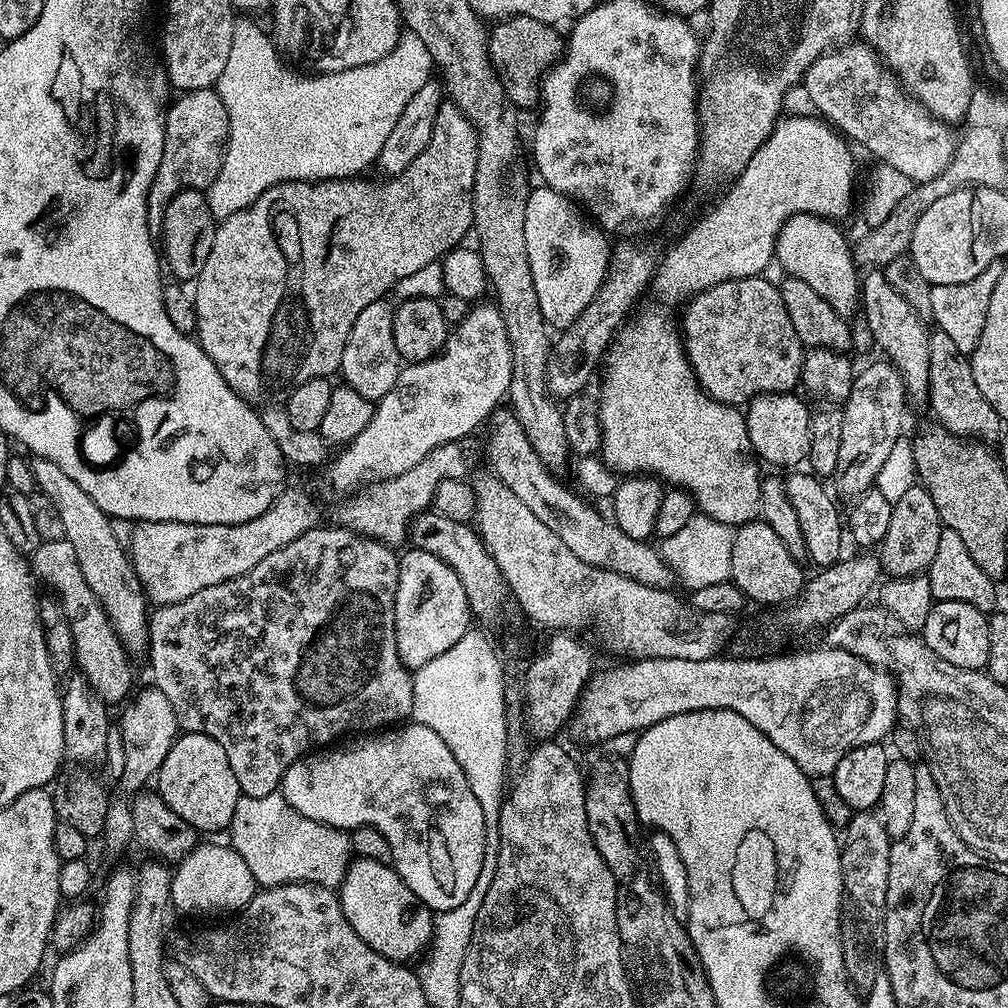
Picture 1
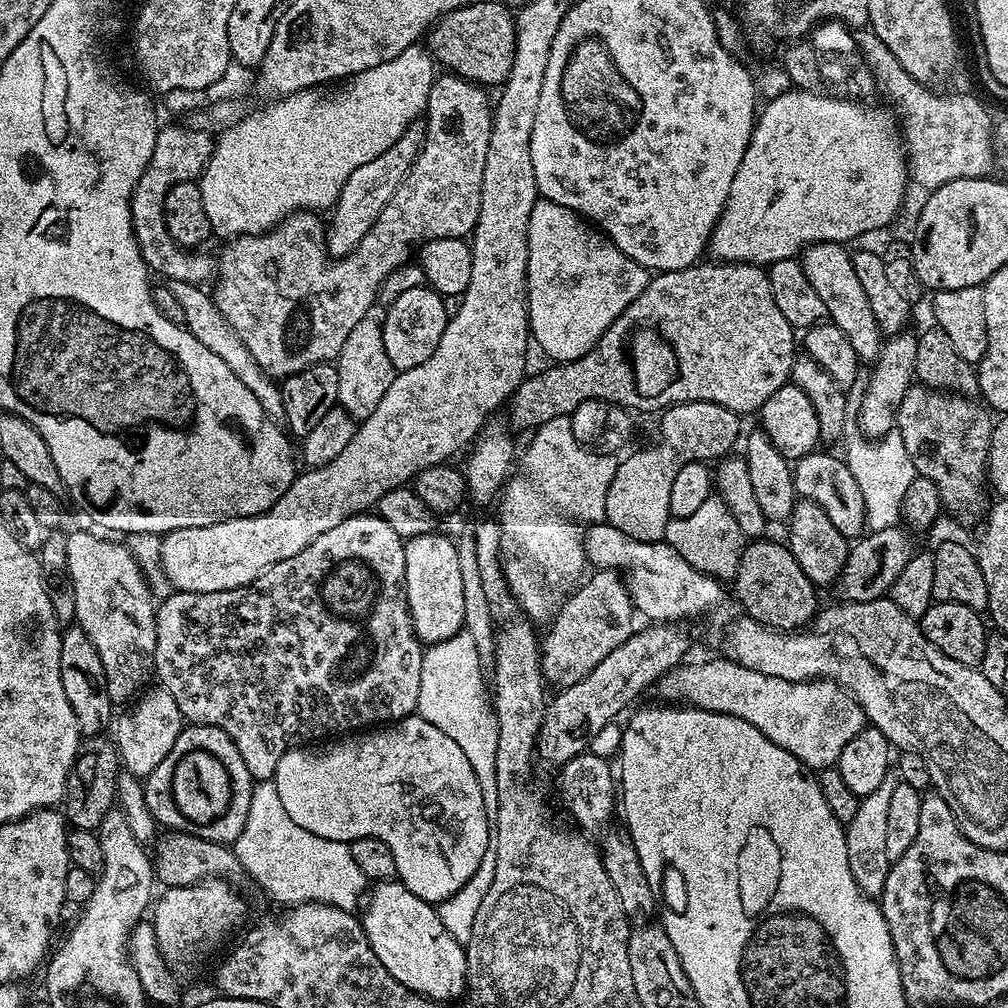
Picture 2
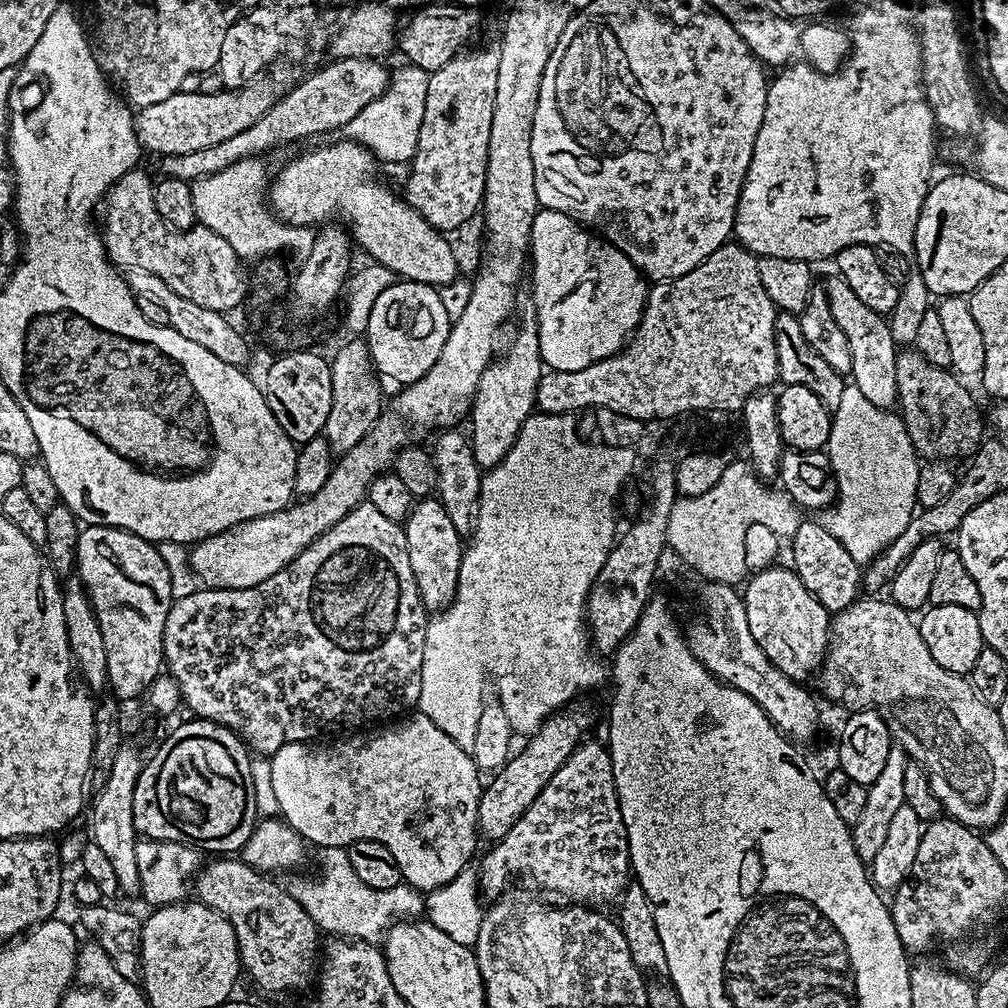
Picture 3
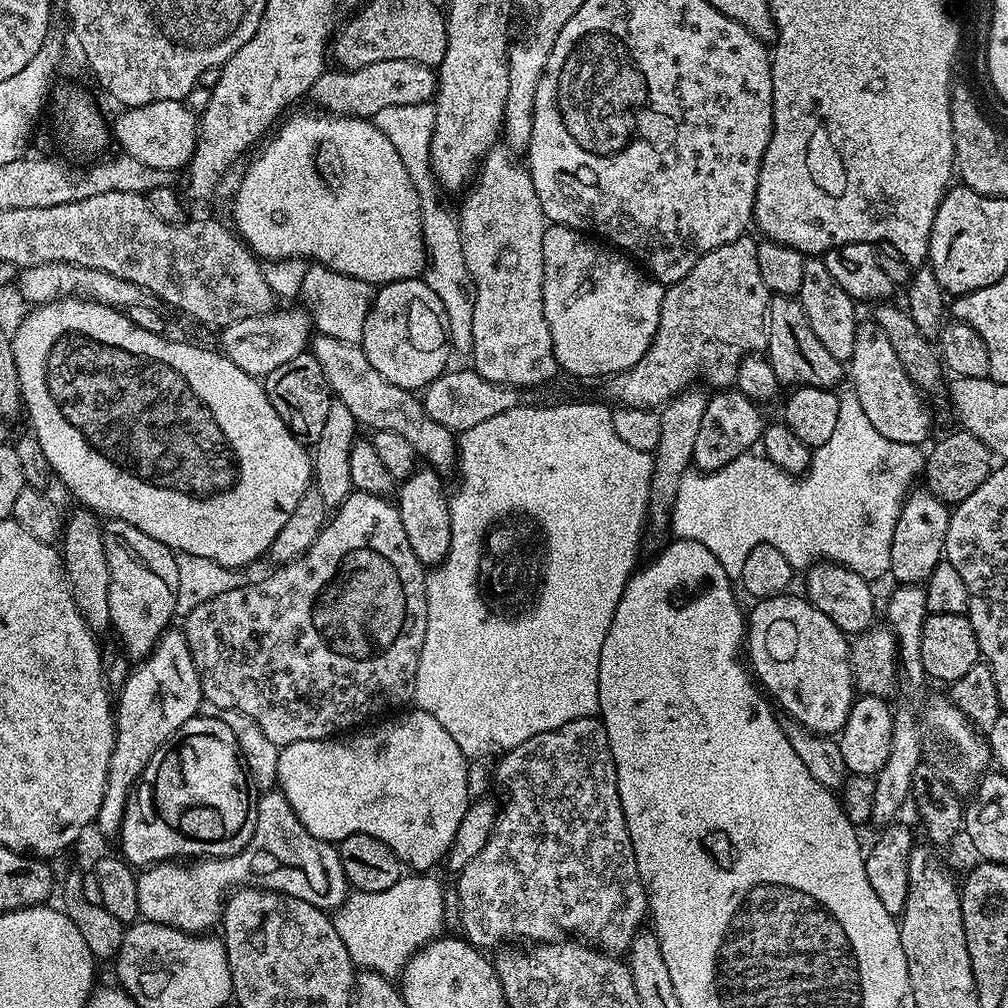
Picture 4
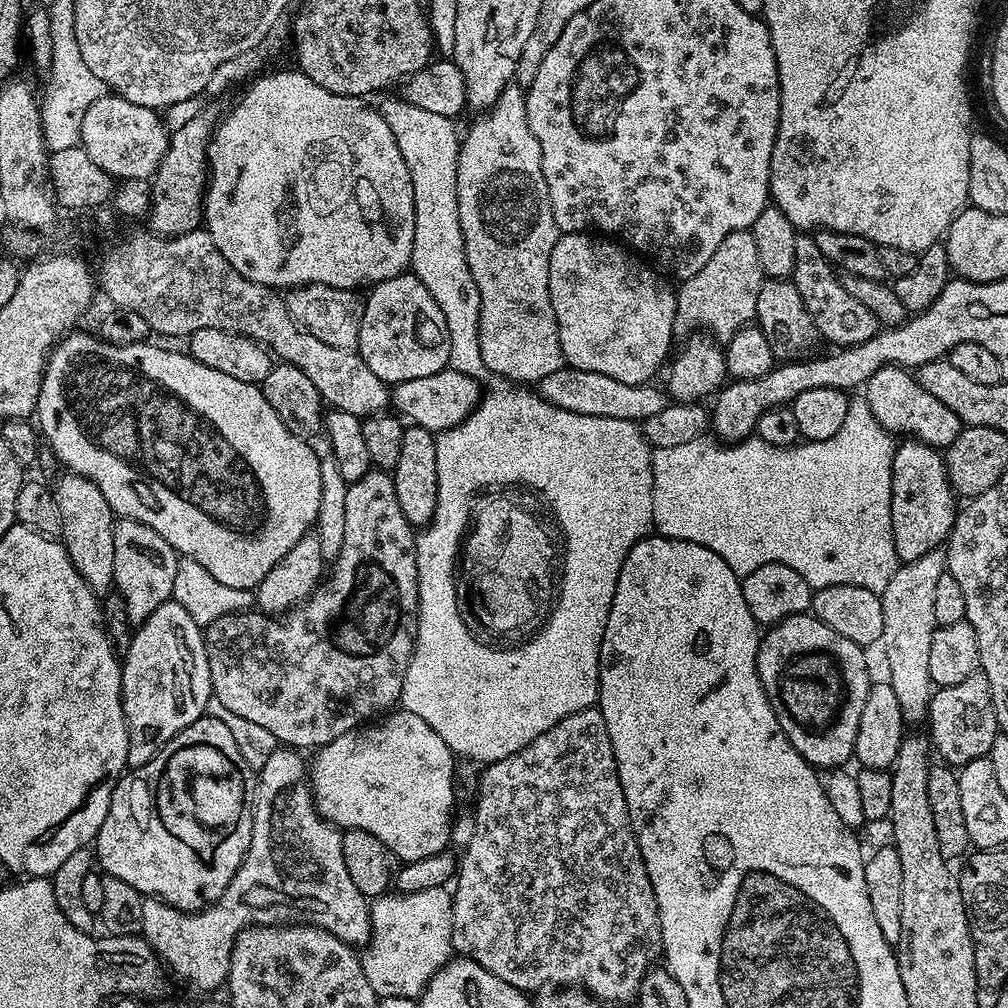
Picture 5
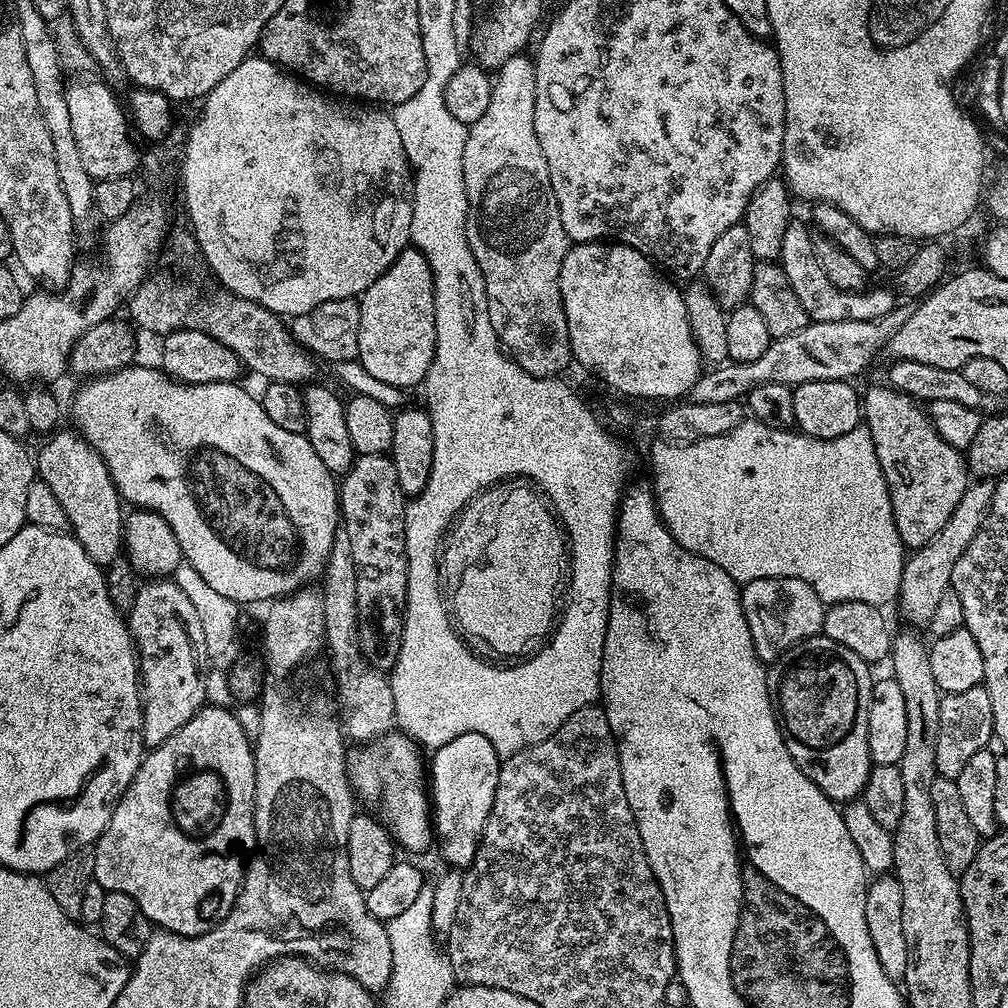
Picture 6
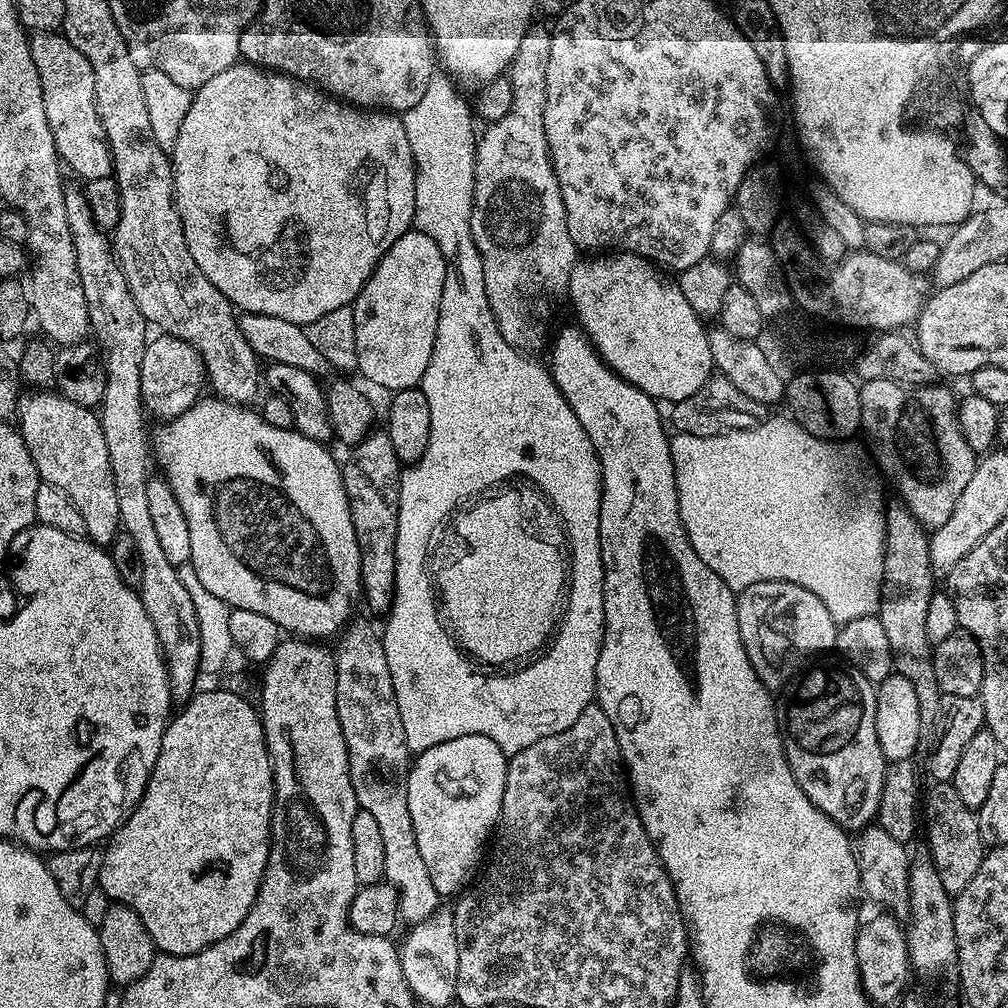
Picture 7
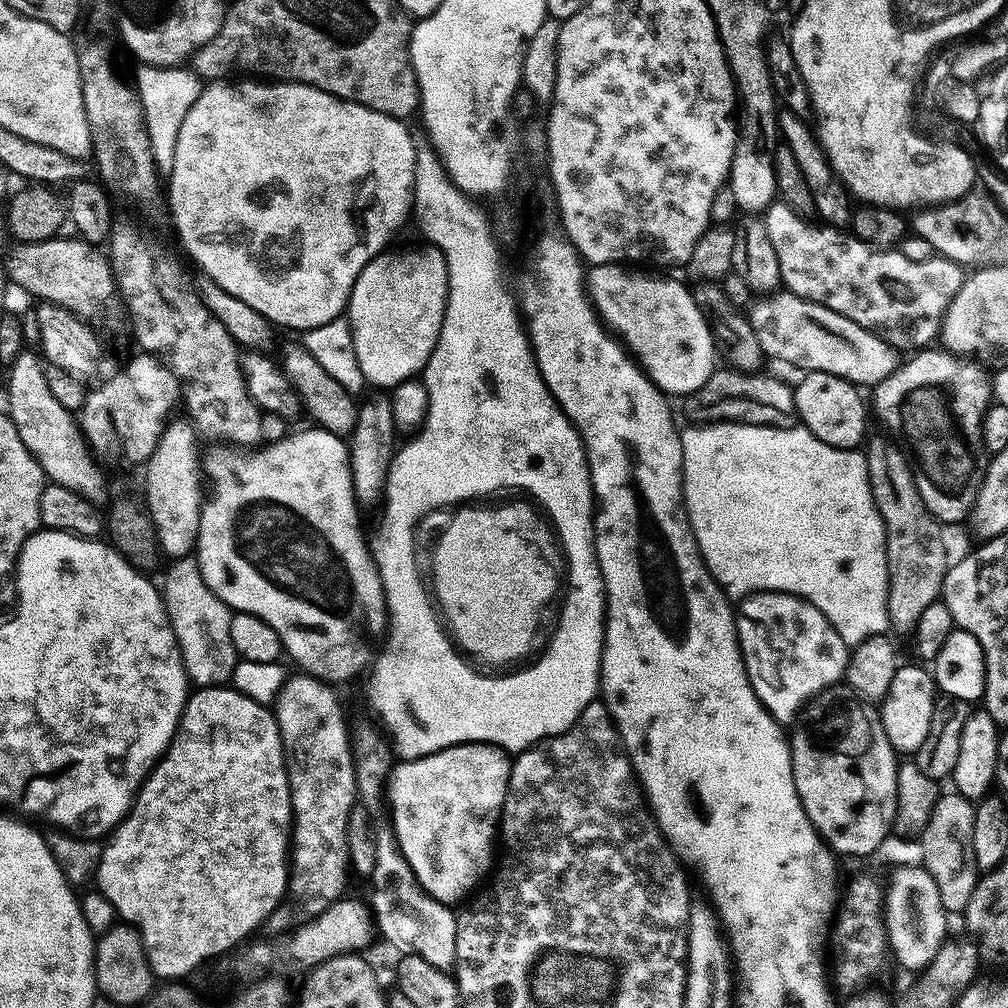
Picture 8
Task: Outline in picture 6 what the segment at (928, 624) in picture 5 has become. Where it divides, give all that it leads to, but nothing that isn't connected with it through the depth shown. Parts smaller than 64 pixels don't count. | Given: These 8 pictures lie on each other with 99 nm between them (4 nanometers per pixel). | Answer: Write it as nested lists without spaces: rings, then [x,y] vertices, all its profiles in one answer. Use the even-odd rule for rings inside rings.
[[[978,480],[971,483],[964,492],[962,500],[954,508],[949,522],[939,531],[926,546],[911,553],[905,561],[902,582],[899,584],[898,605],[903,616],[912,626],[924,626],[934,614],[935,607],[945,590],[951,587],[954,563],[966,550],[966,546],[974,538],[974,534],[984,523],[984,517],[988,513],[988,508],[992,504],[995,483],[990,480]]]

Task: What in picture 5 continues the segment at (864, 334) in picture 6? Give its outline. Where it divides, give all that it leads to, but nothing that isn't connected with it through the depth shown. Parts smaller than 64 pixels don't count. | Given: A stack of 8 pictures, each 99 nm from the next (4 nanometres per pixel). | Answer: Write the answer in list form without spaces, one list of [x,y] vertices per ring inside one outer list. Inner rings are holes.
[[[567,366],[546,374],[538,382],[538,391],[546,402],[554,407],[566,410],[570,414],[590,414],[594,418],[622,418],[633,422],[642,422],[666,410],[670,397],[663,387],[655,388],[655,383],[627,384],[618,382],[618,378],[609,378],[607,374],[594,374],[594,370],[578,370]]]

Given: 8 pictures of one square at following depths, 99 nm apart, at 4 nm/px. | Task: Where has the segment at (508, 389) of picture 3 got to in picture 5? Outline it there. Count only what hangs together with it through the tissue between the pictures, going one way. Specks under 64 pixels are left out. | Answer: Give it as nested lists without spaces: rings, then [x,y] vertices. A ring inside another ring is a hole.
[[[513,82],[498,94],[491,108],[483,113],[481,120],[472,124],[468,133],[463,133],[458,154],[458,170],[456,171],[456,193],[458,194],[458,218],[464,235],[466,246],[466,262],[470,266],[470,274],[474,274],[474,282],[480,295],[480,353],[485,369],[493,372],[496,378],[515,382],[520,386],[532,386],[546,374],[554,374],[554,370],[565,367],[562,354],[562,342],[558,334],[558,322],[554,318],[554,306],[550,302],[550,254],[554,250],[557,238],[562,234],[560,227],[554,222],[554,210],[550,206],[550,194],[546,186],[546,178],[542,174],[542,150],[538,146],[538,138],[530,130],[528,121],[528,98],[525,89]]]

